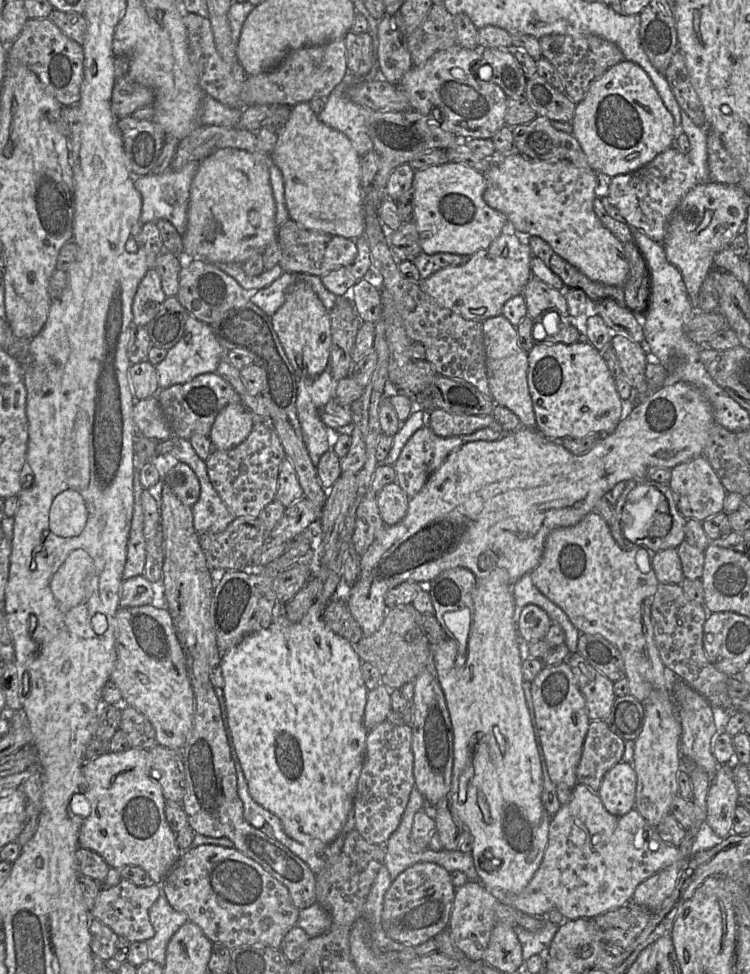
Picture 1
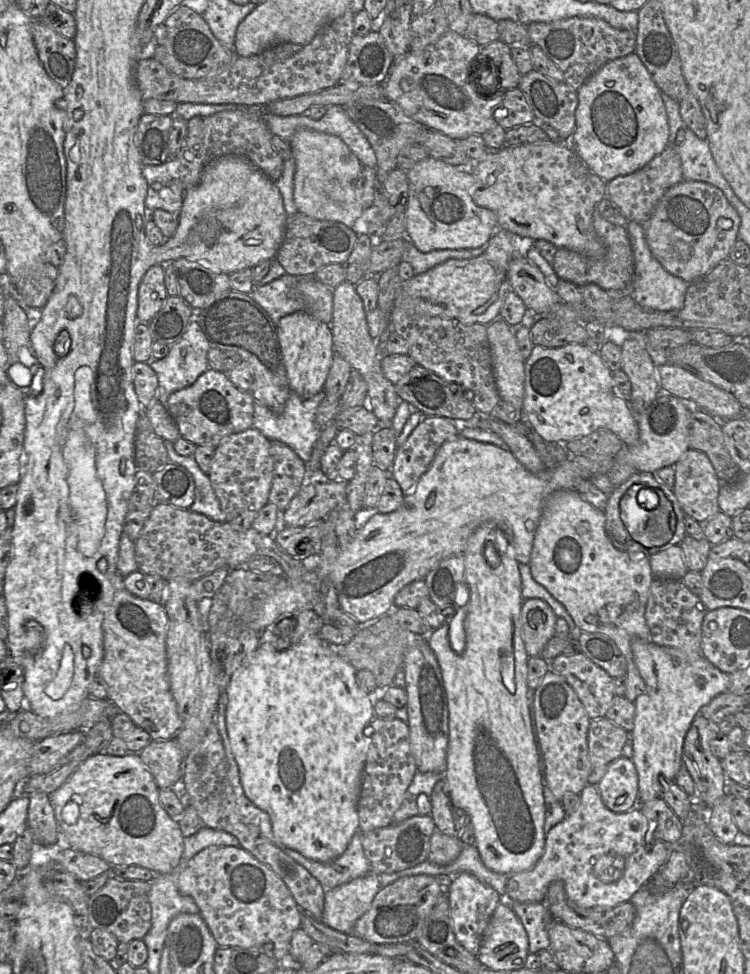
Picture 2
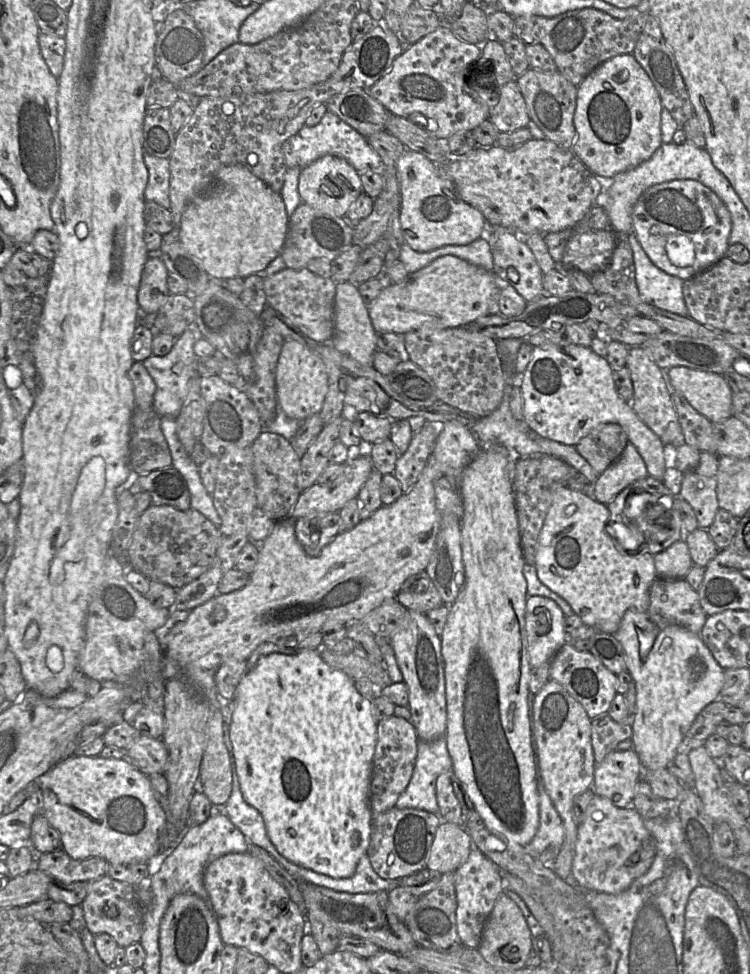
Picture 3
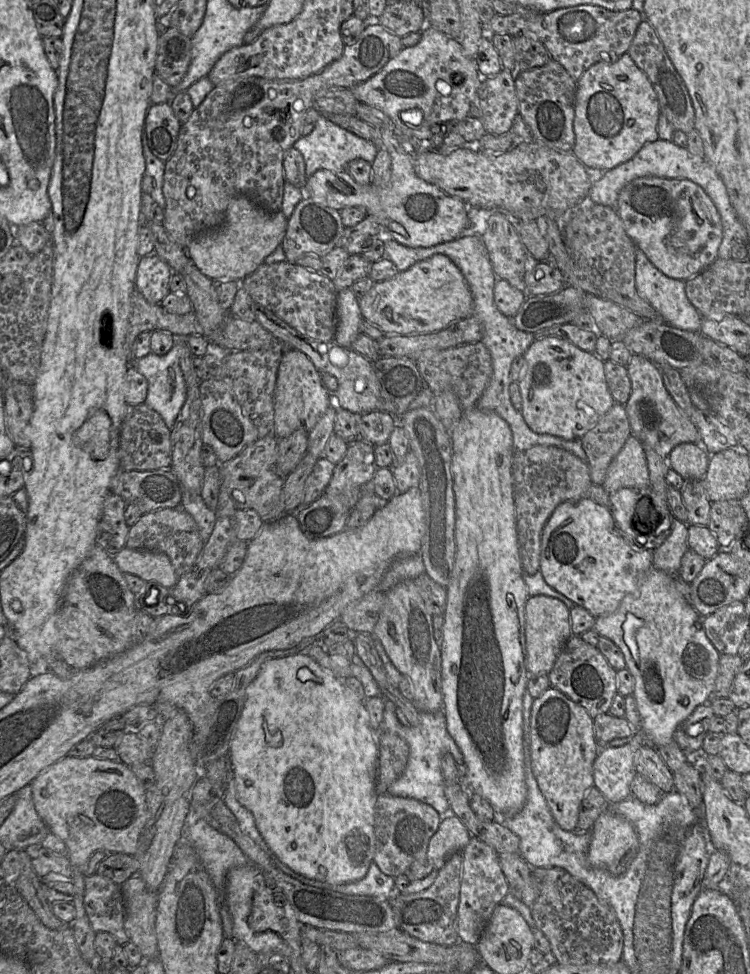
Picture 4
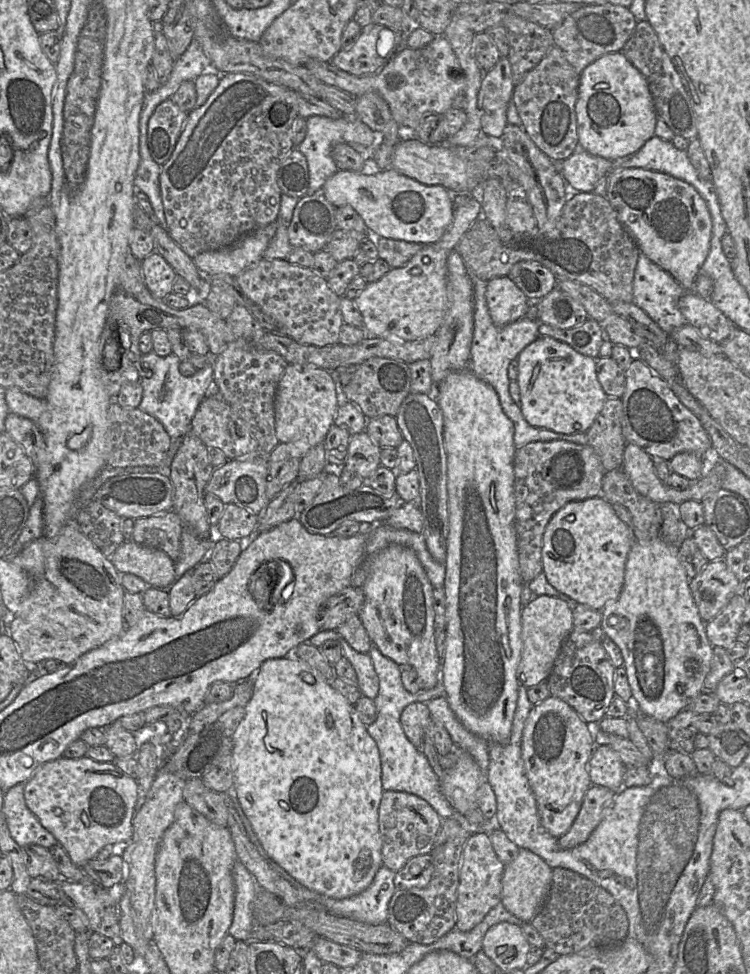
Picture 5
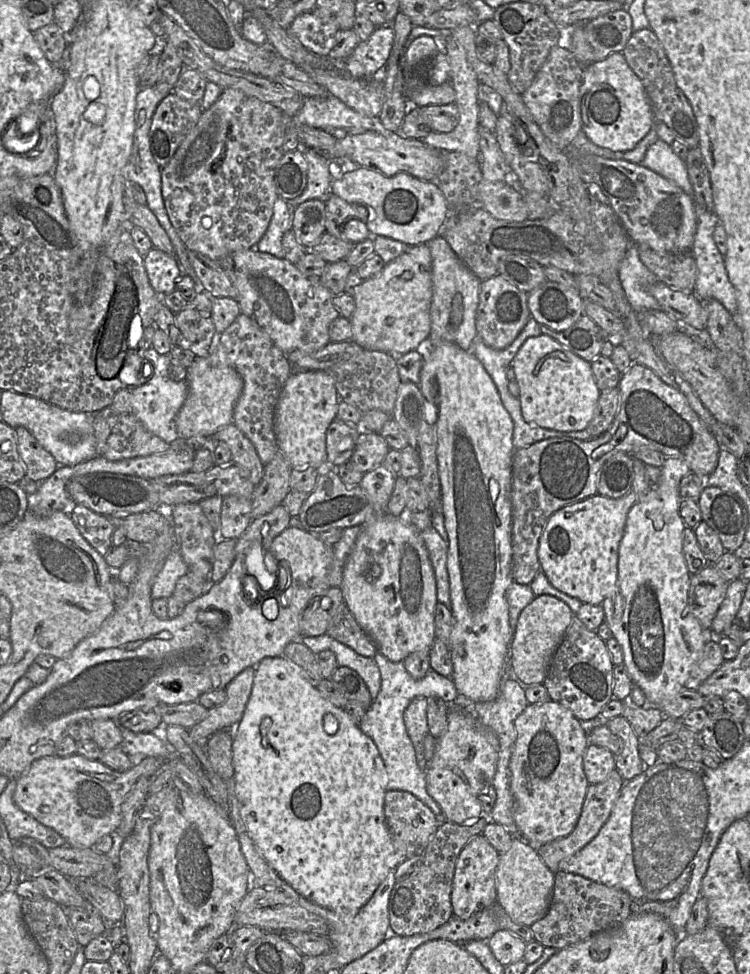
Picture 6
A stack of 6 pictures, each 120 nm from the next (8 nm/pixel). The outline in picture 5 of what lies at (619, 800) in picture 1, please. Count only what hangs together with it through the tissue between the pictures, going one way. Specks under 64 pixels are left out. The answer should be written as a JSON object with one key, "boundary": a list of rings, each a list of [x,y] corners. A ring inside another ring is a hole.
{"boundary":[[[596,745],[587,763],[592,784],[607,787],[615,792],[623,786],[626,765],[609,745]]]}

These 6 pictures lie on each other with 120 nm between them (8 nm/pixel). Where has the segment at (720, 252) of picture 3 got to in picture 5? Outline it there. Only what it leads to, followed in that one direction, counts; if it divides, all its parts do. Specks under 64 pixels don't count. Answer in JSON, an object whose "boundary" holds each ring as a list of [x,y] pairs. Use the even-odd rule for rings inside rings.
{"boundary":[[[642,168],[613,169],[607,174],[605,197],[617,214],[617,218],[637,244],[640,253],[669,273],[687,291],[701,272],[710,249],[712,232],[711,216],[706,202],[689,183],[666,173]]]}

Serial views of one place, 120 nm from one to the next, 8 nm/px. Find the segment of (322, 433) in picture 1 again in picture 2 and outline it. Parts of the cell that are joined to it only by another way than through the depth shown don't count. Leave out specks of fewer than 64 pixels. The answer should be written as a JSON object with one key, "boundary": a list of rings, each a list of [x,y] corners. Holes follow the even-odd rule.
{"boundary":[[[324,390],[307,399],[291,392],[285,403],[284,411],[280,414],[274,413],[268,407],[255,401],[253,427],[269,440],[277,440],[286,444],[304,463],[307,463],[311,458],[314,444],[321,435],[322,427],[316,422],[316,410],[325,397]]]}

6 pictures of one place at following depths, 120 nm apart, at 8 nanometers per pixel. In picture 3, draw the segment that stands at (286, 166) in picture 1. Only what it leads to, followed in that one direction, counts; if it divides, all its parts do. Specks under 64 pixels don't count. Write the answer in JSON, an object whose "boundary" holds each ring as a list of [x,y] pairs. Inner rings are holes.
{"boundary":[[[325,155],[301,169],[298,191],[303,203],[337,217],[345,218],[346,212],[363,192],[360,173],[345,159]]]}

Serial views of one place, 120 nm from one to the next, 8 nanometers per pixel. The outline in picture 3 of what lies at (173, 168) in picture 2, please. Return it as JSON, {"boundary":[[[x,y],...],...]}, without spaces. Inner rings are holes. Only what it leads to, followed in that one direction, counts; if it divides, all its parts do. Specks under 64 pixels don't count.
{"boundary":[[[143,150],[143,161],[148,170],[148,182],[144,190],[145,200],[155,202],[169,209],[169,158],[154,157]]]}

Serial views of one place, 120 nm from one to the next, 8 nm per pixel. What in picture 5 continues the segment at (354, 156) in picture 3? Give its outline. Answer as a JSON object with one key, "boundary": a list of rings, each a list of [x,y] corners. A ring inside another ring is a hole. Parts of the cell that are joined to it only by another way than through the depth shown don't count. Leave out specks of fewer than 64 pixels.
{"boundary":[[[313,115],[306,118],[307,132],[304,140],[297,146],[297,149],[306,157],[309,170],[309,187],[306,195],[314,195],[321,192],[325,182],[333,176],[338,168],[331,156],[334,145],[339,143],[357,143],[370,147],[381,140],[380,132],[374,132],[369,126],[362,122],[357,115],[344,115],[339,119],[332,119],[324,116]]]}

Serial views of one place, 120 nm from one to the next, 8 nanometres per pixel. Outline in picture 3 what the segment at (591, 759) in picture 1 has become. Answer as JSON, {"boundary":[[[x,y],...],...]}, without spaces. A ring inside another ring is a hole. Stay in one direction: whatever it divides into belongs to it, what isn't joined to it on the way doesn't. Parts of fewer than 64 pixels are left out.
{"boundary":[[[601,714],[591,720],[591,741],[595,763],[601,763],[617,745],[632,737],[630,721],[615,722],[608,714]]]}

